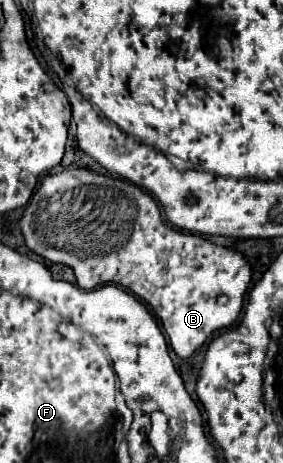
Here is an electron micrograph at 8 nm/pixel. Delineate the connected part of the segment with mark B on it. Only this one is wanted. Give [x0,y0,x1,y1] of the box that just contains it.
[19,168,252,358]

